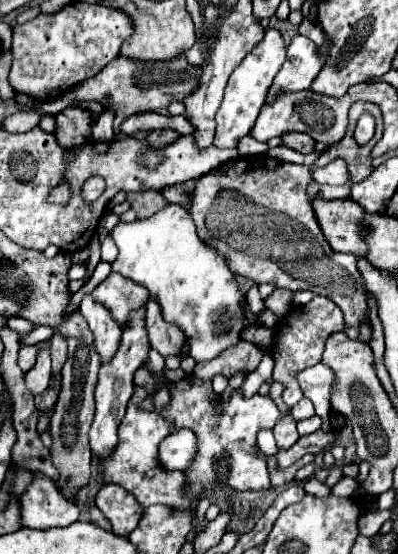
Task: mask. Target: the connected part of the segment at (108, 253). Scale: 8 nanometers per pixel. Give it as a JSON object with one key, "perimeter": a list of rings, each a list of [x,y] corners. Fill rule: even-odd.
{"perimeter":[[[106,235],[106,237],[102,239],[102,261],[112,263],[112,261],[116,259],[116,255],[118,255],[118,249],[116,249],[116,245],[114,245],[112,237],[110,237],[110,235]]]}

